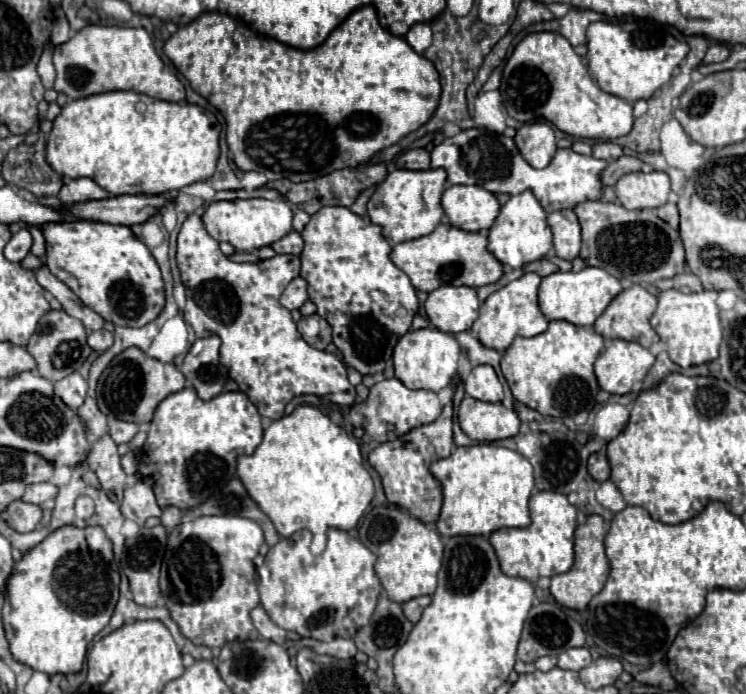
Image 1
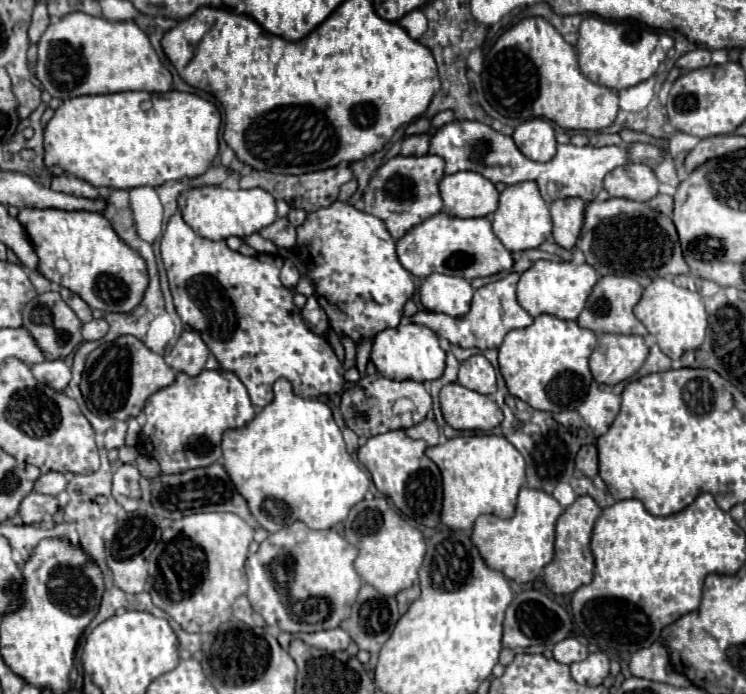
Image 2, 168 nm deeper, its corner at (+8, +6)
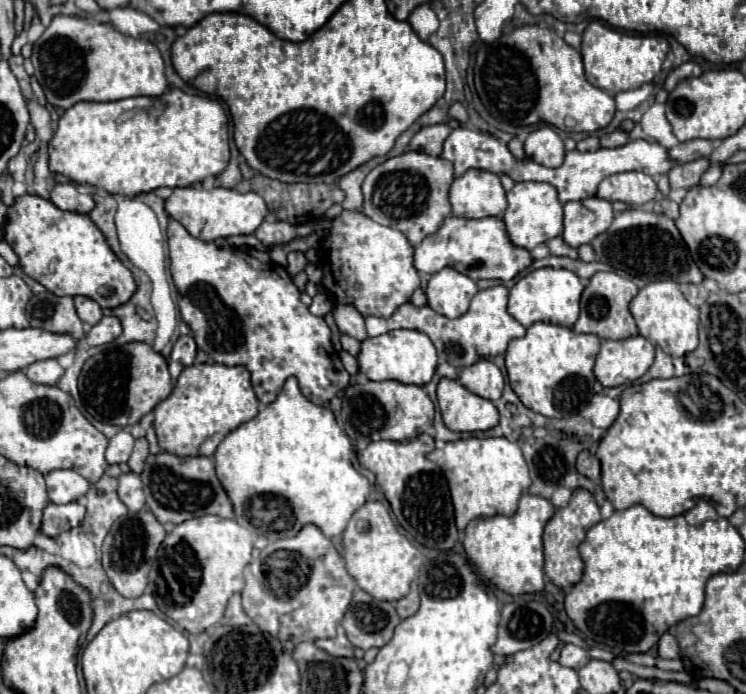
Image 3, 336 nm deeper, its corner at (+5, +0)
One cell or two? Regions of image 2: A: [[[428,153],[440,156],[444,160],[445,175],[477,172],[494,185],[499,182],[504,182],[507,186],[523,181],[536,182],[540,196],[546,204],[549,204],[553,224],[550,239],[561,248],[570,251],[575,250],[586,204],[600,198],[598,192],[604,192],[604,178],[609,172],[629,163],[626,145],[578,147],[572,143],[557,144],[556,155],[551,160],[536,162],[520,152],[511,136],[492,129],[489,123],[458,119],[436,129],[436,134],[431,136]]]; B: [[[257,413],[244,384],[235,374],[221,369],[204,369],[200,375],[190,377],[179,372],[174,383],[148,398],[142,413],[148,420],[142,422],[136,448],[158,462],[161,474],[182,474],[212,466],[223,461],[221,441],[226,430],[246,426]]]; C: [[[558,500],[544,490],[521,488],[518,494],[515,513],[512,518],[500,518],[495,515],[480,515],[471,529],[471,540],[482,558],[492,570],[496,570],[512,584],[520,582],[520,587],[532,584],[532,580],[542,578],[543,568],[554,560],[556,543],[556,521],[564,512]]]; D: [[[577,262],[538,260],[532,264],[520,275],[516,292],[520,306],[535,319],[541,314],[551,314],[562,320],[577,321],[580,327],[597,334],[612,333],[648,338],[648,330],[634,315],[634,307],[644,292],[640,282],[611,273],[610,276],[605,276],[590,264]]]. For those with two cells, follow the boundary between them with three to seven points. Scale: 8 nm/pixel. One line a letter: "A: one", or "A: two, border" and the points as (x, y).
A: two, border (586, 203), (579, 197), (564, 197), (556, 199), (549, 204)
B: one
C: one
D: two, border (601, 274), (587, 296), (584, 306), (577, 316), (577, 320)

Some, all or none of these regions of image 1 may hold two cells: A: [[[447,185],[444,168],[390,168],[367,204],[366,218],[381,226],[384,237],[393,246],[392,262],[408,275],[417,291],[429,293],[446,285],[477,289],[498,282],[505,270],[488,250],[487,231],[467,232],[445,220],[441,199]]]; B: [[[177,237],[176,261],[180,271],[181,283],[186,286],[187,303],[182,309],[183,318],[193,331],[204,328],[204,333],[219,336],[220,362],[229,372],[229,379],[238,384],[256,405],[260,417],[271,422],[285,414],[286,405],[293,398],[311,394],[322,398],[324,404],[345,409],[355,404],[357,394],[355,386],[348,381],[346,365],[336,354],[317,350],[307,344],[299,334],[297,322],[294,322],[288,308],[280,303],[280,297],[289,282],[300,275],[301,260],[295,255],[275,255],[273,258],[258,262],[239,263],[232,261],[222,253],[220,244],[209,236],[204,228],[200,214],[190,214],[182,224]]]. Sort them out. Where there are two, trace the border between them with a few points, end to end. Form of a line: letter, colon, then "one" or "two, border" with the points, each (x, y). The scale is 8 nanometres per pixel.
A: two, border (444, 220), (429, 233), (413, 239), (400, 241), (393, 247)
B: one

